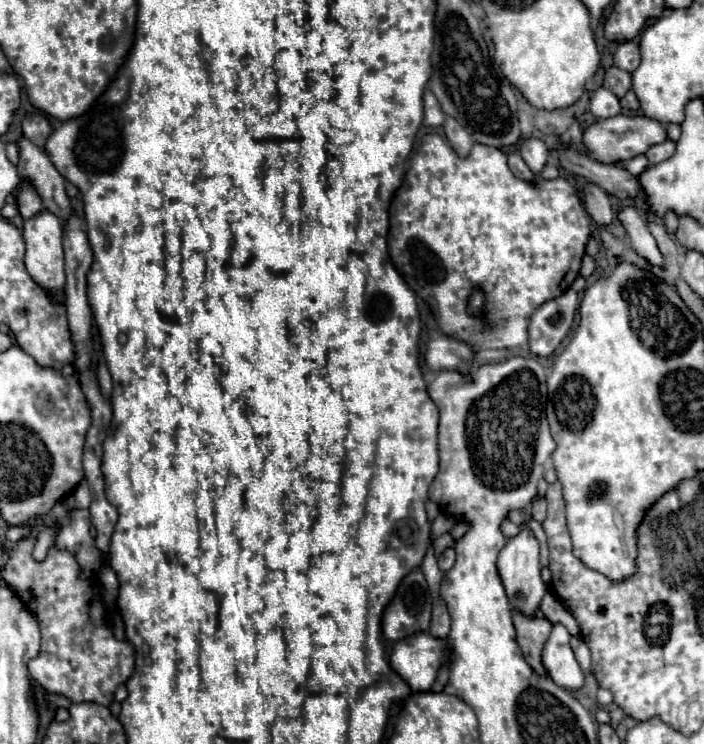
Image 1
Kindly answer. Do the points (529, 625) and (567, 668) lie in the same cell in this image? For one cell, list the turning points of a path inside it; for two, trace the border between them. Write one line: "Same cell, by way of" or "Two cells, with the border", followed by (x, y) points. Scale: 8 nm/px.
Two cells, with the border (546, 675), (546, 670), (541, 660), (541, 652), (543, 651), (543, 646), (545, 646), (545, 642), (547, 642), (549, 636), (551, 635), (553, 625)

